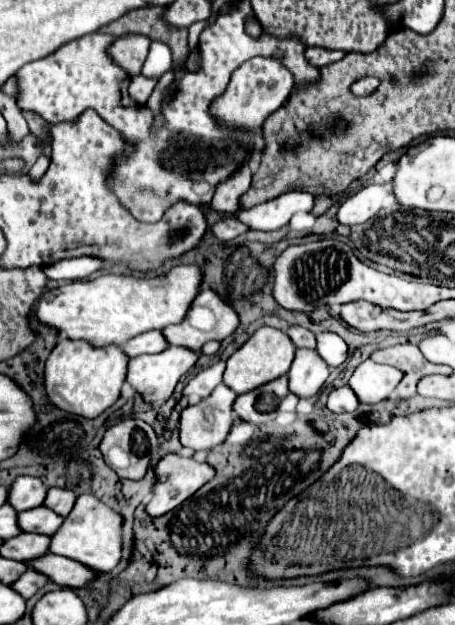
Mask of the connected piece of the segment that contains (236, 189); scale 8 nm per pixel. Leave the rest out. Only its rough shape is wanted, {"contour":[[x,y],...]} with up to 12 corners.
{"contour":[[250,159],[216,185],[212,207],[238,211],[238,197],[252,179]]}

